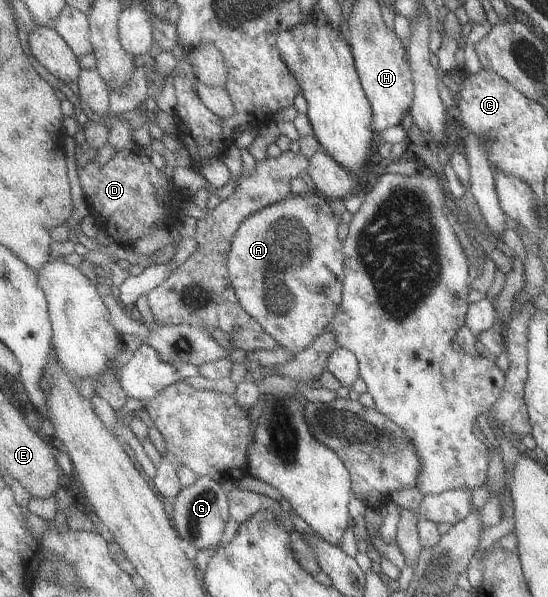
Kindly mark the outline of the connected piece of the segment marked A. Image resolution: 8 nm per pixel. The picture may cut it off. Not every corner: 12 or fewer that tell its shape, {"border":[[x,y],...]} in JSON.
{"border":[[309,192],[247,218],[242,305],[296,355],[342,299],[341,215]]}

